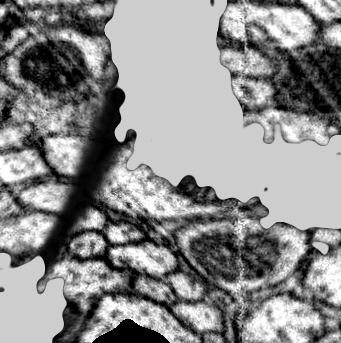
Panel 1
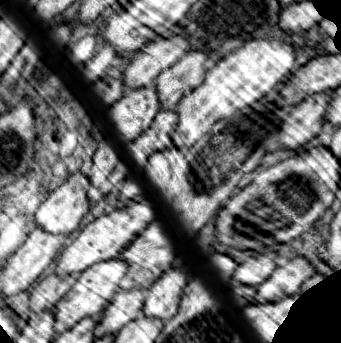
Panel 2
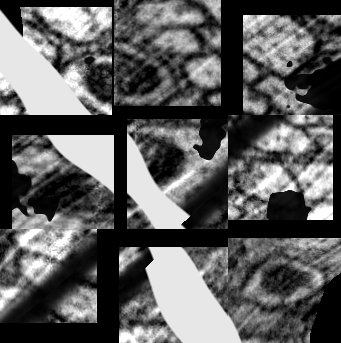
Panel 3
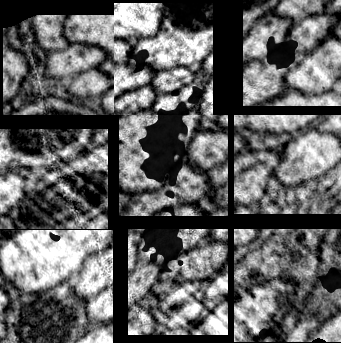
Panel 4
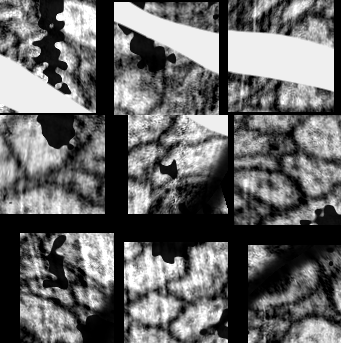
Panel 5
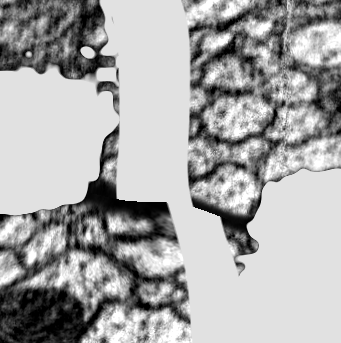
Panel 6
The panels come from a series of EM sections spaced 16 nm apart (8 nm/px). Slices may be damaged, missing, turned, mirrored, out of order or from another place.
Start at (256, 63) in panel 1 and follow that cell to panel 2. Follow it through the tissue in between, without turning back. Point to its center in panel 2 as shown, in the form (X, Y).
(148, 63)

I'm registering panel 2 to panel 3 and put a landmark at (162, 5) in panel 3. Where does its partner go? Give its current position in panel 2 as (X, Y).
(297, 280)

